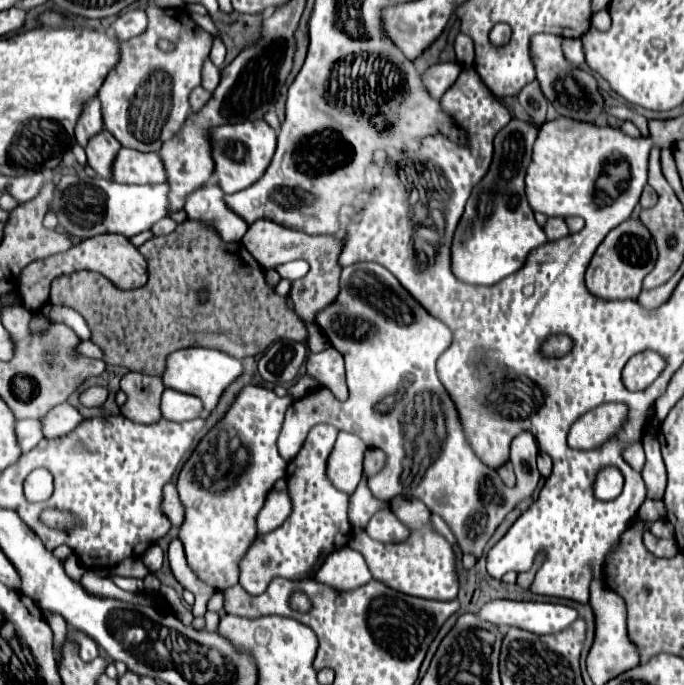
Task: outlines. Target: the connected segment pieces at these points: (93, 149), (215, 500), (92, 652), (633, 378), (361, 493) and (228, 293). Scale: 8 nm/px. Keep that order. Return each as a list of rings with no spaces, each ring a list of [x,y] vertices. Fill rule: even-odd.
[[[102,129],[98,135],[90,137],[88,147],[86,147],[86,155],[88,155],[88,165],[92,165],[92,169],[104,177],[110,179],[112,177],[112,161],[116,157],[116,153],[120,151],[120,143],[114,139],[114,135],[106,129]]]
[[[246,385],[236,395],[224,417],[194,447],[176,479],[176,491],[184,507],[184,523],[180,527],[178,539],[184,545],[188,567],[216,591],[228,589],[238,583],[240,559],[256,539],[258,511],[262,509],[272,485],[286,475],[286,461],[276,449],[276,439],[278,431],[282,429],[284,413],[292,405],[292,401],[292,395],[278,397],[272,389]]]
[[[70,631],[68,639],[74,639],[80,645],[80,657],[82,657],[82,661],[90,663],[92,659],[98,657],[98,647],[96,647],[96,643],[88,635],[84,635],[80,631]]]
[[[642,351],[634,355],[622,371],[622,381],[630,391],[646,389],[662,371],[664,359],[654,351]]]
[[[368,449],[364,455],[364,473],[356,491],[350,495],[350,505],[348,505],[348,519],[352,523],[352,539],[348,546],[360,551],[368,563],[368,569],[372,577],[396,591],[402,591],[412,597],[424,597],[424,599],[434,599],[434,601],[452,601],[459,591],[458,577],[454,575],[454,553],[452,545],[436,533],[432,525],[406,525],[410,527],[410,537],[402,543],[381,543],[372,541],[364,527],[368,519],[382,507],[382,501],[374,499],[370,489],[368,489],[366,477],[376,475],[382,471],[386,465],[386,453],[380,449]]]
[[[188,219],[180,223],[170,235],[152,237],[138,247],[148,263],[148,283],[144,287],[122,291],[98,273],[78,271],[74,275],[56,277],[52,281],[48,301],[52,305],[70,307],[86,319],[92,331],[90,339],[102,349],[106,365],[122,365],[130,371],[146,375],[162,375],[166,367],[166,357],[172,351],[184,347],[208,347],[234,355],[236,359],[244,359],[248,355],[262,353],[276,339],[306,341],[308,333],[302,319],[286,307],[284,297],[276,295],[274,289],[266,285],[264,269],[242,247],[238,247],[234,253],[230,253],[228,249],[230,245],[224,243],[210,227]],[[200,289],[208,289],[210,293],[206,303],[200,303],[198,299]]]

